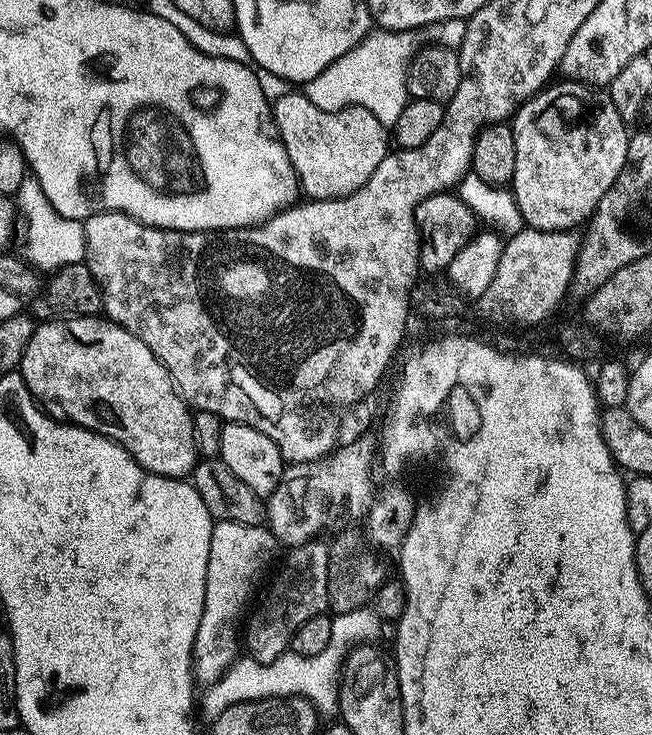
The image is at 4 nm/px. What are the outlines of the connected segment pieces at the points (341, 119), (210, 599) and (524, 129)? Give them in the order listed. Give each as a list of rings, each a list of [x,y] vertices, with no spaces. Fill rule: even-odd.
[[[290,90],[282,98],[272,104],[272,117],[276,120],[276,134],[284,144],[286,154],[296,170],[300,185],[305,193],[309,192],[312,200],[337,200],[343,196],[354,194],[378,170],[378,162],[390,151],[390,132],[370,110],[361,108],[343,108],[337,112],[318,110],[314,102],[304,95],[303,91]]]
[[[234,522],[213,523],[210,562],[206,566],[206,602],[192,647],[192,679],[197,685],[216,685],[236,663],[236,651],[242,648],[242,621],[249,611],[252,591],[260,575],[267,570],[276,548],[278,541],[267,527],[255,528]]]
[[[545,87],[525,100],[511,117],[516,151],[510,191],[527,227],[543,232],[566,232],[576,230],[580,223],[581,227],[596,211],[598,202],[602,202],[602,194],[614,186],[614,178],[618,178],[628,157],[630,128],[607,95],[599,96],[596,90],[571,92],[568,88],[552,87]]]

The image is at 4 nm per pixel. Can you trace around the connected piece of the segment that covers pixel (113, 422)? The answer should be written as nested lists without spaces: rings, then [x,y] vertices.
[[[69,316],[67,318],[52,318],[49,324],[37,323],[32,330],[30,342],[24,348],[24,353],[18,365],[20,377],[24,379],[24,386],[27,391],[31,392],[33,397],[46,409],[49,416],[69,424],[76,424],[79,428],[85,428],[91,432],[102,434],[106,438],[110,438],[114,443],[122,445],[135,460],[144,468],[145,472],[153,476],[174,476],[184,478],[191,473],[192,469],[198,463],[198,453],[196,450],[196,438],[194,436],[194,426],[192,425],[193,413],[190,411],[184,399],[176,391],[170,374],[162,366],[162,362],[158,362],[158,358],[154,358],[154,354],[150,350],[150,346],[146,346],[146,342],[142,342],[134,334],[130,334],[125,328],[112,323],[107,318],[100,316]]]

